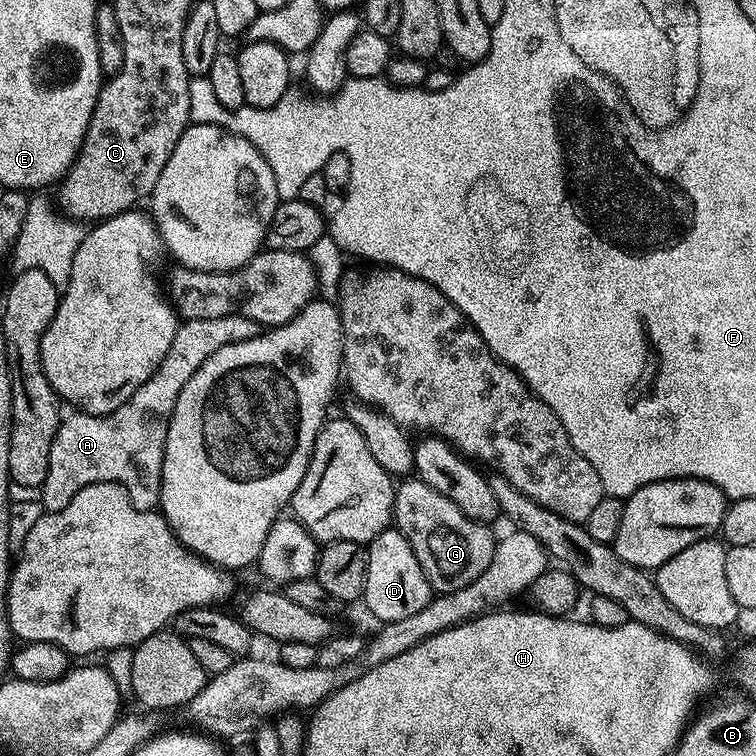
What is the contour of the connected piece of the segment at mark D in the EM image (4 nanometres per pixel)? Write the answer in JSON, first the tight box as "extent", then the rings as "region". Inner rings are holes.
{"extent":[362,526,434,624],"region":[[[394,526],[378,534],[366,545],[368,561],[366,562],[366,586],[362,602],[385,624],[398,622],[415,614],[433,600],[434,589],[426,578],[410,542]]]}

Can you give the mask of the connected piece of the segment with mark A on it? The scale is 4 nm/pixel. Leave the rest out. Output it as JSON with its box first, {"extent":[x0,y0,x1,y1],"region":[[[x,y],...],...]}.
{"extent":[42,312,261,512],"region":[[[238,312],[222,318],[184,320],[177,327],[174,342],[170,342],[170,350],[166,350],[166,358],[162,358],[158,370],[154,370],[118,410],[105,416],[92,416],[79,410],[73,411],[73,416],[65,415],[50,446],[50,470],[42,489],[45,512],[60,512],[78,490],[98,482],[123,486],[130,502],[140,512],[159,509],[166,434],[182,386],[194,378],[198,366],[202,366],[210,354],[227,344],[259,336],[261,331],[261,325]]]}

